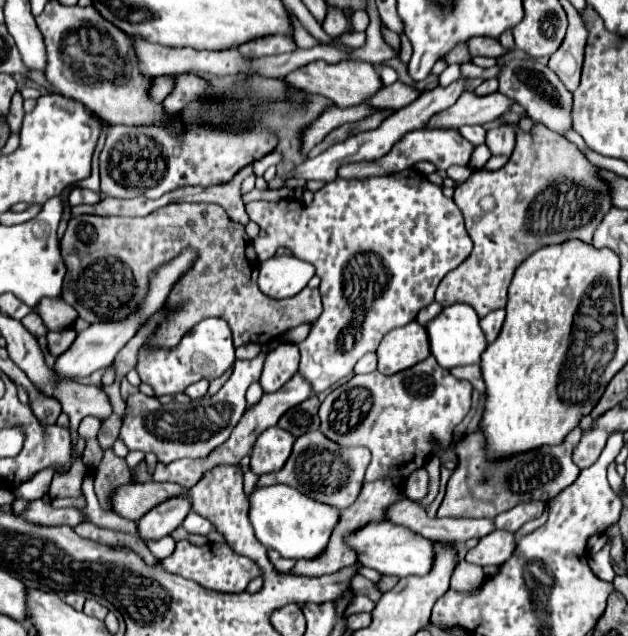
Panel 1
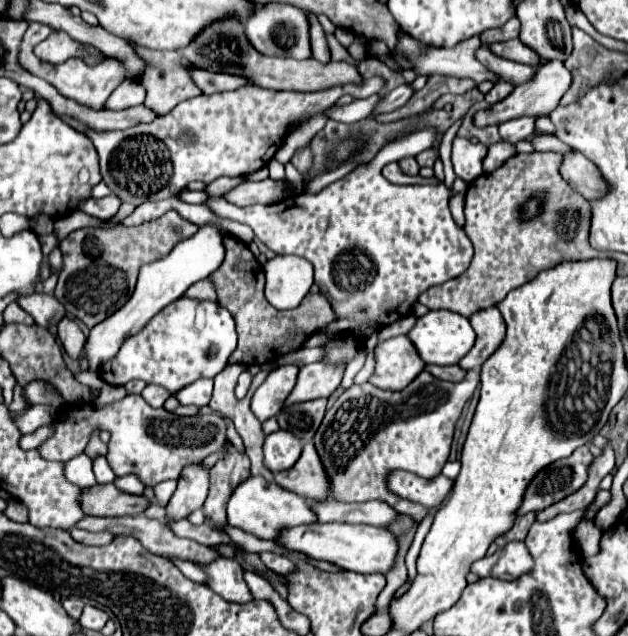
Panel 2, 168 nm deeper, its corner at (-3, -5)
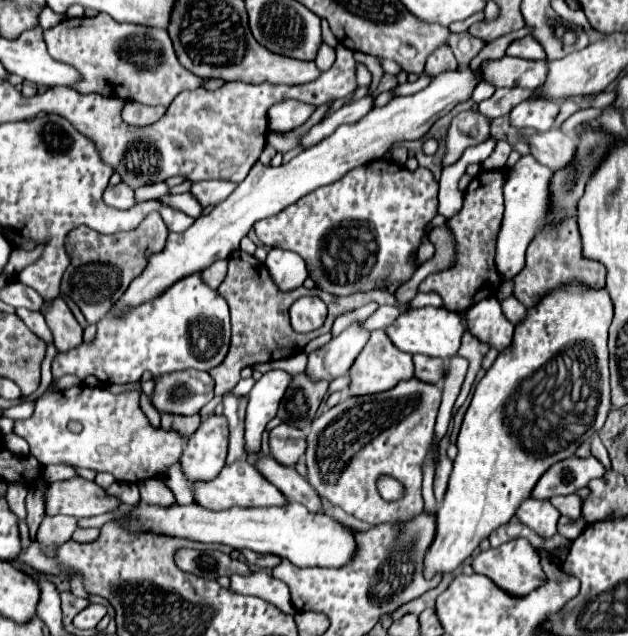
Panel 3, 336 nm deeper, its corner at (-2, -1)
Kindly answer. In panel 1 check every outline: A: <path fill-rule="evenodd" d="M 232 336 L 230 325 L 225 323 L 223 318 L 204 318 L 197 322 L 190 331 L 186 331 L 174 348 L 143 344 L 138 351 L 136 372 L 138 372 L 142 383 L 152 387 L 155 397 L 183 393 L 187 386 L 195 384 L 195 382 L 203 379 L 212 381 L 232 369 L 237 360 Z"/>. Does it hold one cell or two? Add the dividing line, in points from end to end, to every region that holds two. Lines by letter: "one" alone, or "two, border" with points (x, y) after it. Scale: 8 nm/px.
A: one

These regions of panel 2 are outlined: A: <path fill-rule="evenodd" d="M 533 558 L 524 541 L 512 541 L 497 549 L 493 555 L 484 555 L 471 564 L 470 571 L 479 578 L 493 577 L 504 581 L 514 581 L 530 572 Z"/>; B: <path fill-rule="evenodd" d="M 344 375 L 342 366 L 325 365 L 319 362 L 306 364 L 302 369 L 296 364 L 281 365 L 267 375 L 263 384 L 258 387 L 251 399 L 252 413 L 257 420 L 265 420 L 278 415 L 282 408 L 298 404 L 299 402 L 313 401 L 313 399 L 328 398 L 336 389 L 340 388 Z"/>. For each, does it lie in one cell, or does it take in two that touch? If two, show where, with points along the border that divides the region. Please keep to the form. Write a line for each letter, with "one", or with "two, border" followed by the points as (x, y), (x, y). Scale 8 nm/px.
A: one
B: two, border (300, 369), (294, 386), (283, 401), (284, 407)

